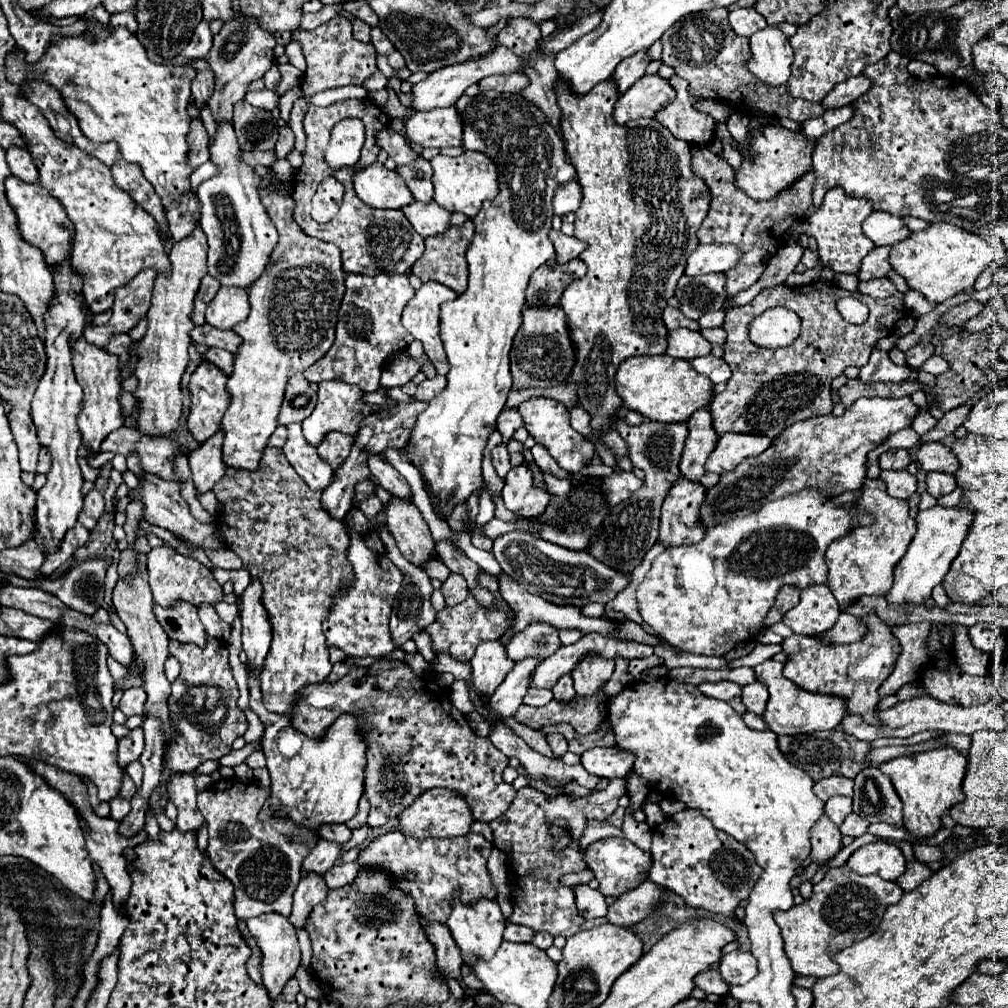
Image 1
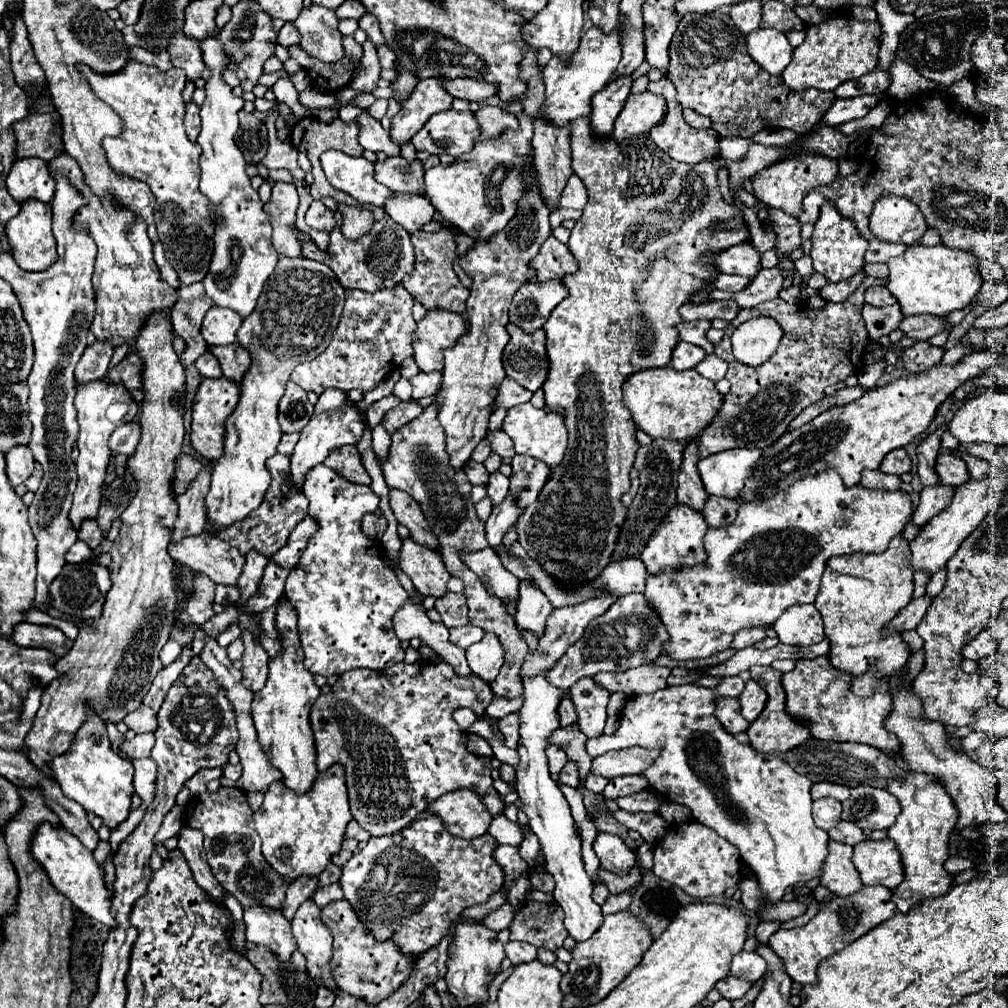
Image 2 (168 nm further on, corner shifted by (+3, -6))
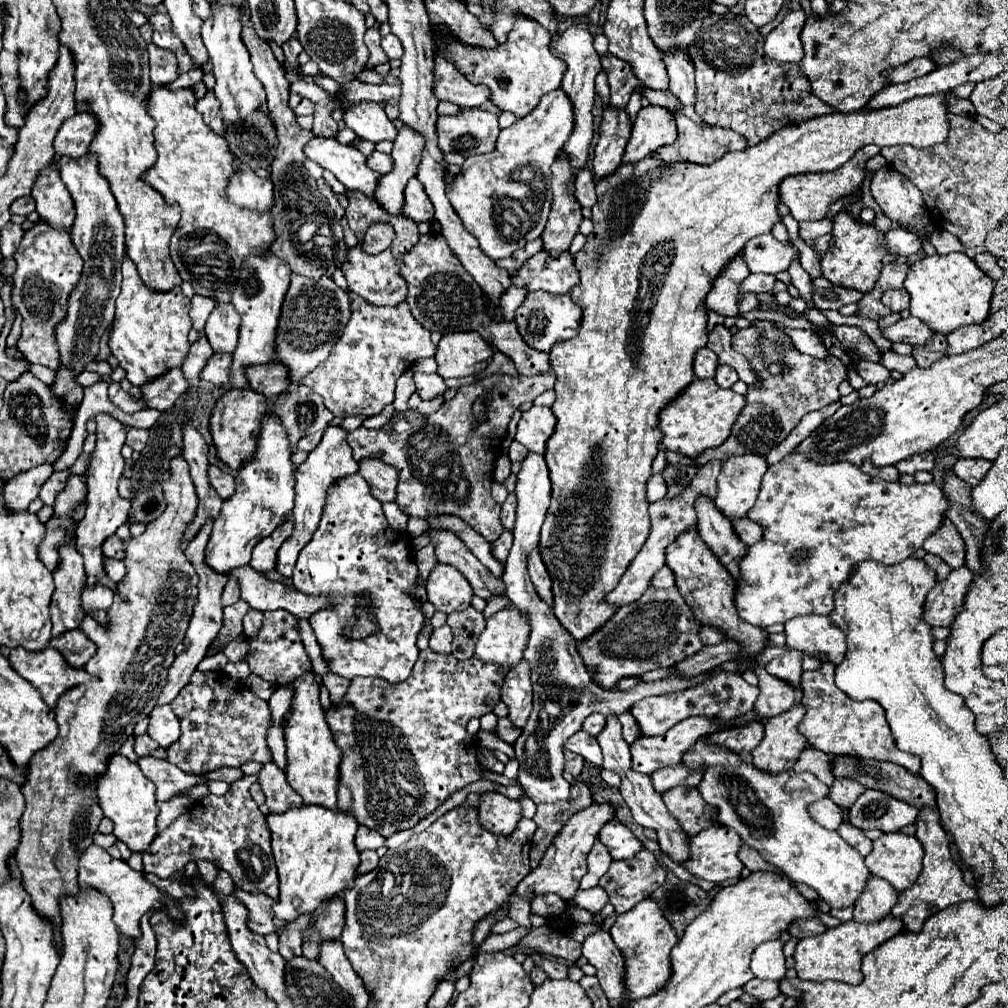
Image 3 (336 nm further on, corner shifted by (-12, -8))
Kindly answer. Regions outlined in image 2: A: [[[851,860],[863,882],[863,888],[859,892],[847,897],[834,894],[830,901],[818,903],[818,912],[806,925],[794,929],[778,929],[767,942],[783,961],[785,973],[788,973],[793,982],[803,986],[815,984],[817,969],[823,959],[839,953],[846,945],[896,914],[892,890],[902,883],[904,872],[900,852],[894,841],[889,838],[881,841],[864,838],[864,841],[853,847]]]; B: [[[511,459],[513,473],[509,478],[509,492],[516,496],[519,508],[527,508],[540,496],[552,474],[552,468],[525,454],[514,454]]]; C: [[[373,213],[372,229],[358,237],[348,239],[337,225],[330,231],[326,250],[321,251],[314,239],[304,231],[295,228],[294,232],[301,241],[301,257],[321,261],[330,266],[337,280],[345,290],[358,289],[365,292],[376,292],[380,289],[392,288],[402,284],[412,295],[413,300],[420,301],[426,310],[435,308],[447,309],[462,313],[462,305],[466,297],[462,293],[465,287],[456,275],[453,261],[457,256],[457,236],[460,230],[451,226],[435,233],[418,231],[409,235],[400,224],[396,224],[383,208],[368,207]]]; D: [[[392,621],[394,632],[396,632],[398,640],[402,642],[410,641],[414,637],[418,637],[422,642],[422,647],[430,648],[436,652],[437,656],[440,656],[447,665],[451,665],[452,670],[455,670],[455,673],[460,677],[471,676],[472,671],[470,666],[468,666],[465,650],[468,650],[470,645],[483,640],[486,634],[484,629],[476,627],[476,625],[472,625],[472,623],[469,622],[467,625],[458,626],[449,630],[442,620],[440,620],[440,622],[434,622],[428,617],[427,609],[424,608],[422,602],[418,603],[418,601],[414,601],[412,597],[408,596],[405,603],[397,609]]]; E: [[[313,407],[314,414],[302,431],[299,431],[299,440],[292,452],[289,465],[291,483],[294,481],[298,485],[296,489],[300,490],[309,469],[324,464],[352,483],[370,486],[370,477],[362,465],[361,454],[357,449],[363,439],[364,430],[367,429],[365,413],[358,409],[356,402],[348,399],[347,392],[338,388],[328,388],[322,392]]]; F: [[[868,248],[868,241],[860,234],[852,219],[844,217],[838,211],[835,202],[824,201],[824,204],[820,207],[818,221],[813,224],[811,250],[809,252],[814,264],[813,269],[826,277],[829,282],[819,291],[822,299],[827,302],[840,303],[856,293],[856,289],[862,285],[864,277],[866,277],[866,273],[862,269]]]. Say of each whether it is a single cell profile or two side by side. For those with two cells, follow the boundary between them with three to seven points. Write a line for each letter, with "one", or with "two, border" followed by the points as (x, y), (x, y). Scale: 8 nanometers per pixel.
A: two, border (863, 885), (881, 884), (891, 890)
B: one
C: two, border (411, 236), (410, 241), (415, 254), (413, 269), (399, 281), (400, 283)
D: two, border (449, 630), (448, 639), (464, 650)
E: two, border (356, 446), (345, 444), (335, 448), (326, 456), (323, 463)
F: two, border (861, 270), (843, 280), (829, 282)

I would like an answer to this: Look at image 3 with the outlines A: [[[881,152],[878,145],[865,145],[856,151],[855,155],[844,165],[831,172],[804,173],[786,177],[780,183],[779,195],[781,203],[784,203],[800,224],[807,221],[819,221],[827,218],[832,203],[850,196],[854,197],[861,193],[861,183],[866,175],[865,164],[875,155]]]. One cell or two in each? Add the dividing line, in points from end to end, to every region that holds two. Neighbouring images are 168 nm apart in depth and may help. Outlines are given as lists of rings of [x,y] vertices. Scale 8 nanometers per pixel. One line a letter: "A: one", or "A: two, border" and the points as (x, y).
A: one

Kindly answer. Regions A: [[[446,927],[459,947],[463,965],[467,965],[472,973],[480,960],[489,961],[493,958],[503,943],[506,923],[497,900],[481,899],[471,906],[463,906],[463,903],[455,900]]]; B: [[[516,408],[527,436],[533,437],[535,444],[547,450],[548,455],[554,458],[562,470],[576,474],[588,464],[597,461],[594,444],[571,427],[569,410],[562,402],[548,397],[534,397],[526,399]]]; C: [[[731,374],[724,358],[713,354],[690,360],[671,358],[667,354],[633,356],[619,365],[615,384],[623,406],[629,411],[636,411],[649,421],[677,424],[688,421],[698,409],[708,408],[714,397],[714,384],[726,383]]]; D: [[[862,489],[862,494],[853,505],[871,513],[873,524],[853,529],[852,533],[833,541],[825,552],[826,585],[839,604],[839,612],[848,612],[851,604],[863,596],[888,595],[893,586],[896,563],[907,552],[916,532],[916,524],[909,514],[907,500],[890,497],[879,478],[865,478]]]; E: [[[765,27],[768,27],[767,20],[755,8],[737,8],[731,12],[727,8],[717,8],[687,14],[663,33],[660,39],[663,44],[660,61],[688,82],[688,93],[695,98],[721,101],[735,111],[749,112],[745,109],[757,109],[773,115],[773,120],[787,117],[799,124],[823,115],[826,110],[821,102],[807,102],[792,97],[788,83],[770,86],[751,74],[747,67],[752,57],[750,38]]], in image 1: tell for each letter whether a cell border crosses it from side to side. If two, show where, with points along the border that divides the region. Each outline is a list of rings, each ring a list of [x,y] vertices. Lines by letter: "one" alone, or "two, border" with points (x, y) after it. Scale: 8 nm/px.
A: one
B: one
C: two, border (689, 360), (688, 362), (696, 370), (707, 376), (714, 383)
D: one
E: two, border (729, 12), (727, 17), (730, 26), (739, 35), (749, 38)

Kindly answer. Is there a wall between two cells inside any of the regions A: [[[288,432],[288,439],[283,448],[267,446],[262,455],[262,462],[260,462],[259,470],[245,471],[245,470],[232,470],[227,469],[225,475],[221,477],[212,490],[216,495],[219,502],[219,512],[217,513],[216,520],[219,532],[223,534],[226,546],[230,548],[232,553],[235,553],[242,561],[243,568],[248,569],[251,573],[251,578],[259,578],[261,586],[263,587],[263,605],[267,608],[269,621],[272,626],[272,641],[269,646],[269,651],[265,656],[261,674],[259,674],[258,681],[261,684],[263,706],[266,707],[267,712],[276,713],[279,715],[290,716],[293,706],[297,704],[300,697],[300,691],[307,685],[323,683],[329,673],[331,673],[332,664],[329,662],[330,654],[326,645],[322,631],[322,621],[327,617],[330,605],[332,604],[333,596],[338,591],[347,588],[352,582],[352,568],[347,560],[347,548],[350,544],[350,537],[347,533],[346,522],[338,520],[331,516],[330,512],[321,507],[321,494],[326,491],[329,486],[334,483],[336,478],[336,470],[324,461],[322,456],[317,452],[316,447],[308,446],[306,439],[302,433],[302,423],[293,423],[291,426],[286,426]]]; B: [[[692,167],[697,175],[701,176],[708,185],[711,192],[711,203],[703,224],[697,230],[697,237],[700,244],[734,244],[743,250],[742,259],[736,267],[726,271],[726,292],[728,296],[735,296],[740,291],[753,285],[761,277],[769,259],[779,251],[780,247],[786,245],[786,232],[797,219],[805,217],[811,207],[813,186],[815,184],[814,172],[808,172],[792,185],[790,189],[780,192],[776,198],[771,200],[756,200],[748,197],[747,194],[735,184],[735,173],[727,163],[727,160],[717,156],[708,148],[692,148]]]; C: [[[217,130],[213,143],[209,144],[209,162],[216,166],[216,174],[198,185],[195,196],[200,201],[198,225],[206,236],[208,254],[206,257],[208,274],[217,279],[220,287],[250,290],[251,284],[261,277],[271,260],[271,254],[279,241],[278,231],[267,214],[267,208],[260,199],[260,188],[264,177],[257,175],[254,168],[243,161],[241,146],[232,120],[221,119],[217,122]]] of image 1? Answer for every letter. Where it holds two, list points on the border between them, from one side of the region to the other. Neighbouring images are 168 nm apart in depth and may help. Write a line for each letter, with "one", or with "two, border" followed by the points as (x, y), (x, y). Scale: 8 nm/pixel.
A: two, border (282, 448), (281, 450), (287, 462), (302, 481), (312, 490), (321, 492)
B: one
C: one

